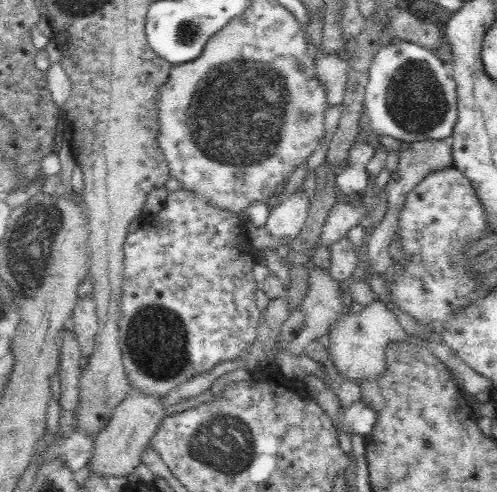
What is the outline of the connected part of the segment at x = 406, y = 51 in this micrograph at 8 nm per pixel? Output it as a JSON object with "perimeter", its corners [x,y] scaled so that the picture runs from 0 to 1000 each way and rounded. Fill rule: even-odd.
{"perimeter":[[[807,81],[801,89],[773,89],[757,106],[736,175],[732,213],[740,260],[767,276],[787,276],[807,289],[831,291],[857,283],[905,283],[922,244],[926,211],[922,171],[907,159],[903,138],[867,104],[841,89]]]}

